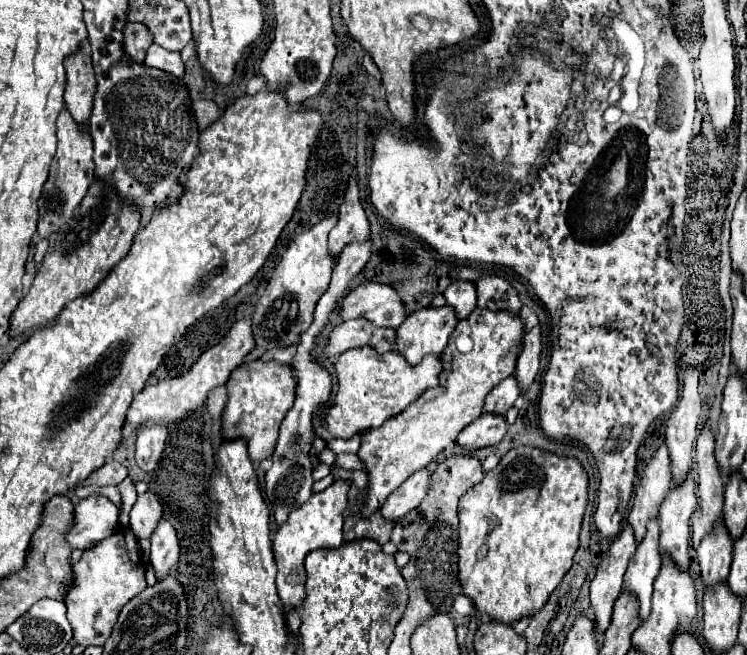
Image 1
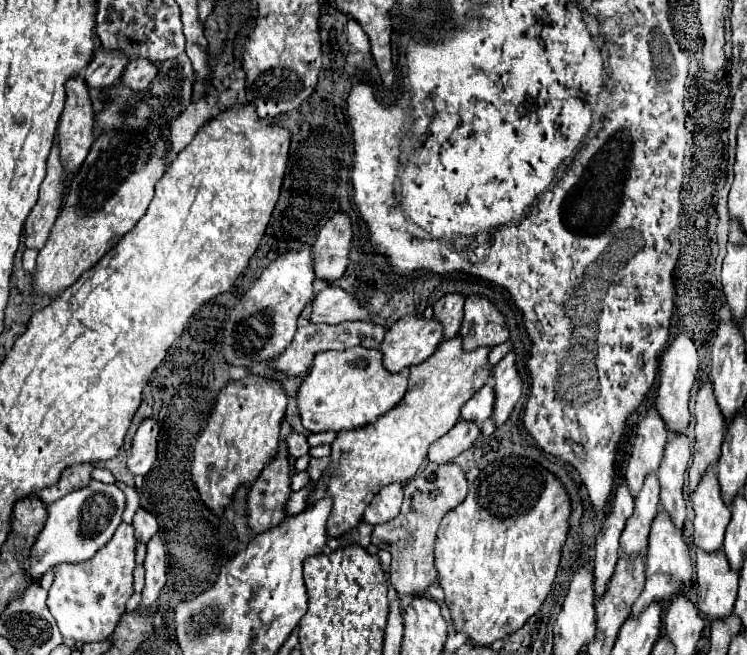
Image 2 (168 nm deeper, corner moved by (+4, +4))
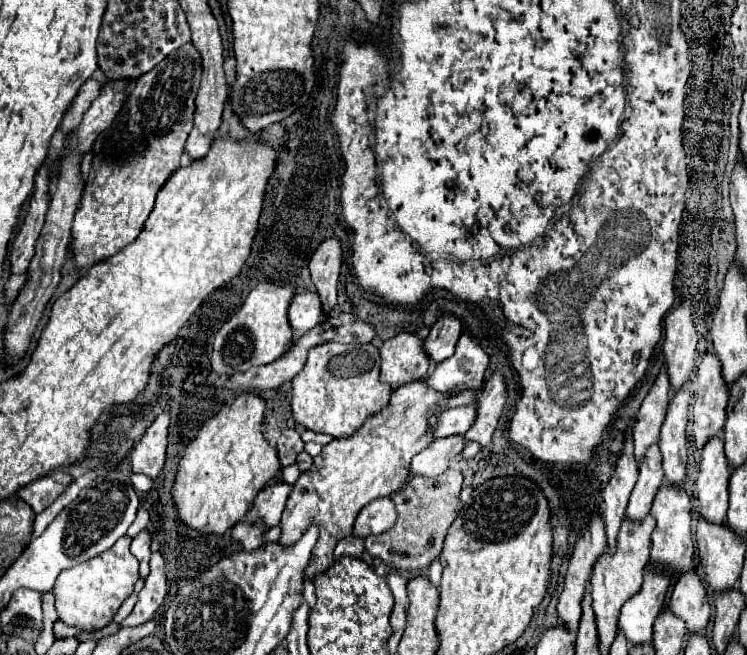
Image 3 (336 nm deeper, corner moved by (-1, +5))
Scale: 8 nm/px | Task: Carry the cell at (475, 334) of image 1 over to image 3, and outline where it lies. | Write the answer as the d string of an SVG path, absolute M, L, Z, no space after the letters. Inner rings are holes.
M408 382L400 386L380 414L368 418L354 436L334 438L322 448L322 454L314 458L312 472L300 474L280 520L280 542L284 542L284 546L294 544L310 524L316 522L320 526L320 538L312 550L306 578L314 578L334 562L336 544L352 534L356 514L360 514L366 504L394 494L408 482L408 466L414 454L434 442L432 430L440 418L442 404L452 396L452 392L444 394L432 390L426 382Z

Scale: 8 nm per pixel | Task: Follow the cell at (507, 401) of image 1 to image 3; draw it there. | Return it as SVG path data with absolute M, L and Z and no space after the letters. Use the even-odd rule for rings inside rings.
M476 404L450 408L438 418L438 428L434 434L436 438L446 438L452 434L466 434L472 428L472 422L476 422Z

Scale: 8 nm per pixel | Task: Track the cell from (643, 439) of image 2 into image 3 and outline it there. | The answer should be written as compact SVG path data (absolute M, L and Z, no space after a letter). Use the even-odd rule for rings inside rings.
M662 368L652 390L648 392L648 396L644 398L644 402L640 406L638 422L632 430L632 434L634 434L634 456L636 456L638 464L644 460L646 448L658 442L660 426L664 424L664 410L668 408L668 402L670 402L668 394L670 394L670 384L668 384L666 370Z

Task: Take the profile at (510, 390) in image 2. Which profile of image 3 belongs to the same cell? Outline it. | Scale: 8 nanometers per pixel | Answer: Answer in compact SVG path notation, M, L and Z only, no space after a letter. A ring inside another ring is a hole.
M500 370L492 372L492 376L488 378L484 392L478 398L478 416L474 426L464 434L464 438L476 440L482 446L488 446L488 442L492 440L496 428L498 428L498 420L502 416L502 410L506 408L508 402L508 390L506 390L506 378Z

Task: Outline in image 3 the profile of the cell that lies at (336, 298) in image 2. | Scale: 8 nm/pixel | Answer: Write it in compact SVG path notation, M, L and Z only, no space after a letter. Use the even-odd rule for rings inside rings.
M298 292L288 308L288 320L296 336L312 330L320 322L326 322L330 316L322 308L320 296L312 292Z

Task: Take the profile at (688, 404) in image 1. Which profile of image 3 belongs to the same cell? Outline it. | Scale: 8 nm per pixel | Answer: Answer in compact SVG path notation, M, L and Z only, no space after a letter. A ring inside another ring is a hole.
M682 304L674 312L670 312L664 320L664 362L666 362L666 372L670 378L672 390L680 390L690 378L690 374L696 370L696 328L692 322L690 308Z

